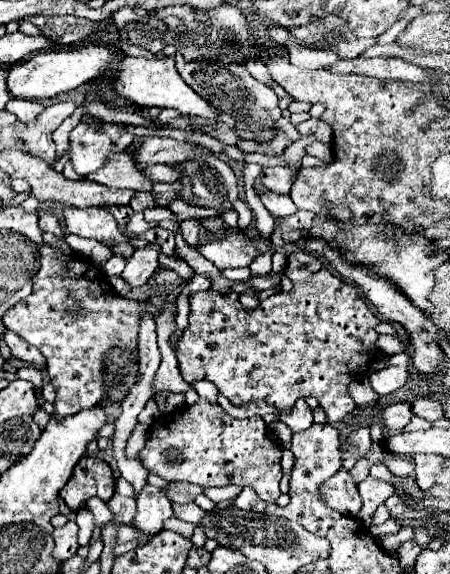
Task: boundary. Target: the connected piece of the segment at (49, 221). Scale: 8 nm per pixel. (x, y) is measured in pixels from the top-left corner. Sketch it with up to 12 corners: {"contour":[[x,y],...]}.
{"contour":[[39,210],[39,228],[65,238],[59,218],[49,210]]}

